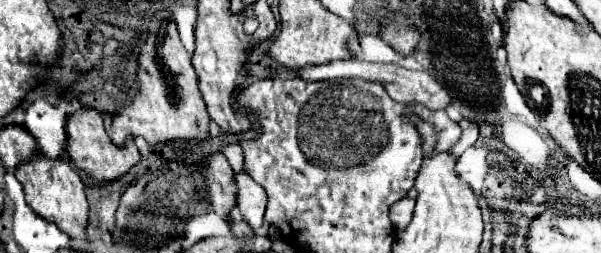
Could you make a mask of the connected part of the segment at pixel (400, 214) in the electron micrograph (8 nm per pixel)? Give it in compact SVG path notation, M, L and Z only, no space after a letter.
M402 199L390 209L390 219L398 231L404 231L408 223L412 221L412 211L414 211L414 199Z

